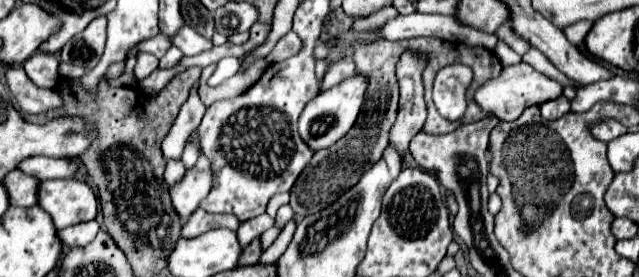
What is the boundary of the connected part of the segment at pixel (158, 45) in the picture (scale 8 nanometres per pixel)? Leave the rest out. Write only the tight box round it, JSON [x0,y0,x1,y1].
[138,33,172,59]

